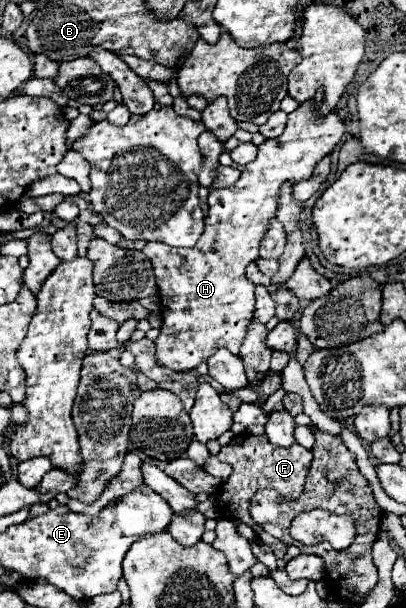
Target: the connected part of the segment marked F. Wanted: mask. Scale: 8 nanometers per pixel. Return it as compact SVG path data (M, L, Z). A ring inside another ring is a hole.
M241 434L241 436L235 436L231 440L231 444L223 446L219 450L217 458L231 464L231 468L233 468L231 478L227 478L227 482L221 484L219 494L217 494L217 504L219 504L221 512L227 514L229 518L235 518L235 520L241 520L241 522L253 526L249 506L251 506L251 498L255 496L255 492L263 490L263 488L271 488L271 490L277 490L287 500L299 498L303 494L303 484L305 484L305 476L307 476L313 454L311 454L311 450L307 450L299 444L281 448L281 446L269 444L269 440L265 436Z

